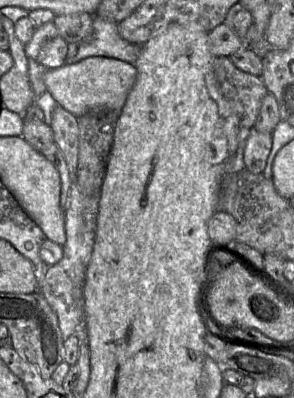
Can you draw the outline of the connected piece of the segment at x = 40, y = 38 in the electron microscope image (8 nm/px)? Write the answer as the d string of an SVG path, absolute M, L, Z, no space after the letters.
M53 21L36 27L32 39L24 45L28 58L54 69L67 61L68 43L59 33Z

